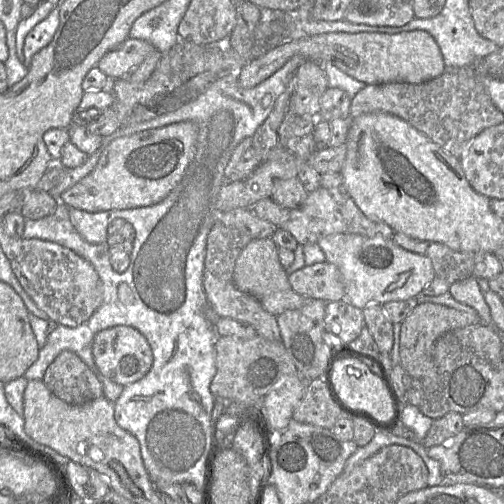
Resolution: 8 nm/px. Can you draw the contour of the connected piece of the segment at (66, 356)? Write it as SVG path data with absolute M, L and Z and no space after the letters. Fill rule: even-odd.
M60 352L43 377L47 388L70 405L82 405L104 396L101 381L74 352Z

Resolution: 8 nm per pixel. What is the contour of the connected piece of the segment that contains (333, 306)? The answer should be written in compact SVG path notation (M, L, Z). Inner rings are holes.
M346 299L327 302L325 331L337 335L343 344L350 343L360 335L365 325L362 310Z

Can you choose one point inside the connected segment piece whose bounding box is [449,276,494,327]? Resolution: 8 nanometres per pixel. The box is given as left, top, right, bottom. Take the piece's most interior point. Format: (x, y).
(467, 291)

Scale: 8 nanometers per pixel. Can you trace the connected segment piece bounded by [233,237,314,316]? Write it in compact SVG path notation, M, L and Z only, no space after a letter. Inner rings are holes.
M270 237L251 240L238 256L233 274L235 286L240 291L254 296L268 312L275 316L287 310L301 308L309 303L310 299L314 299L304 297L292 289L277 251L278 247Z

